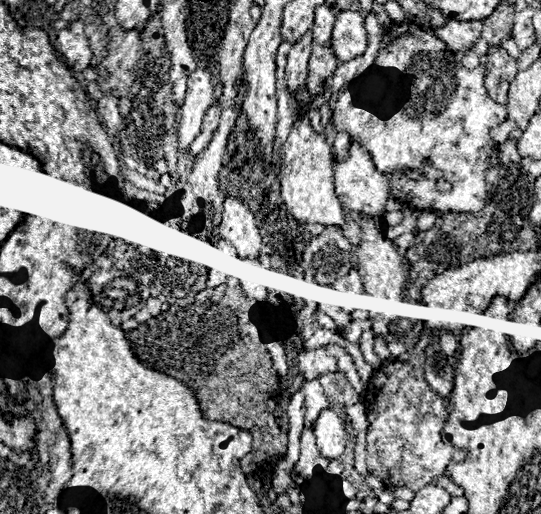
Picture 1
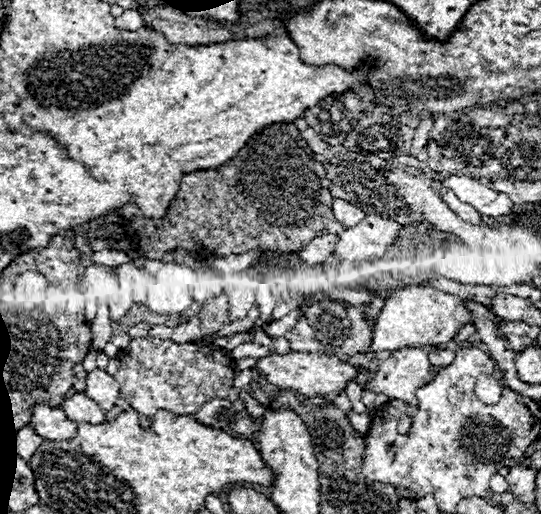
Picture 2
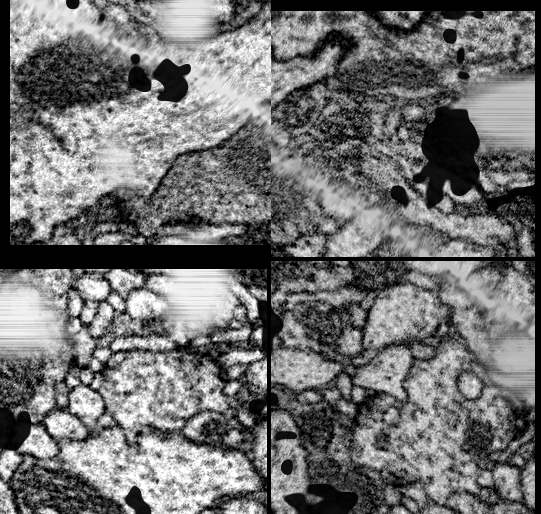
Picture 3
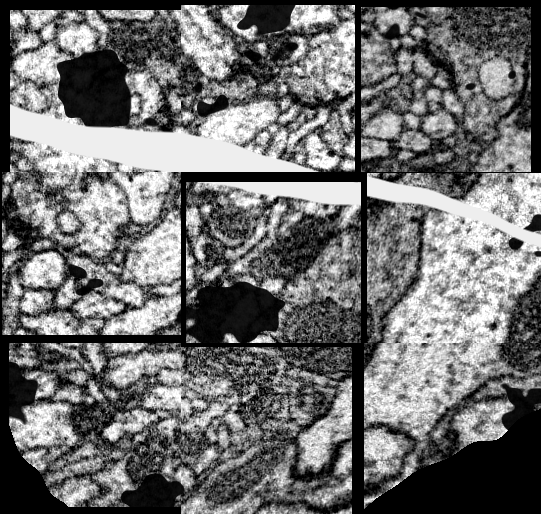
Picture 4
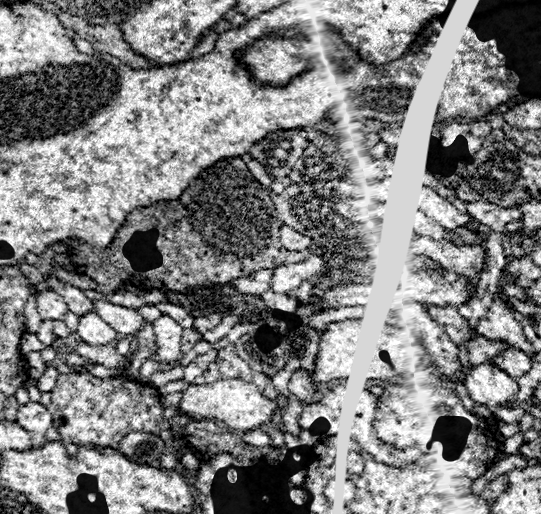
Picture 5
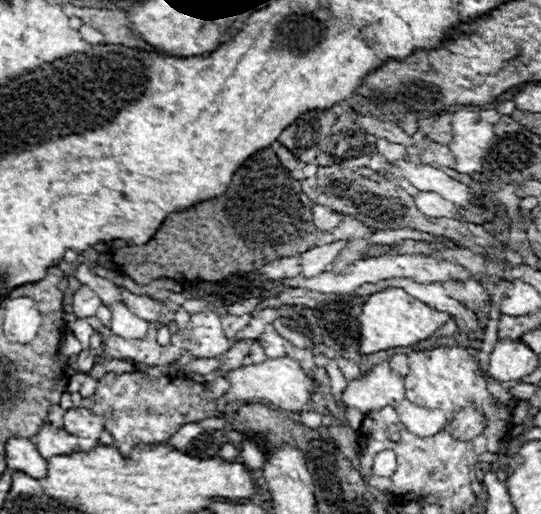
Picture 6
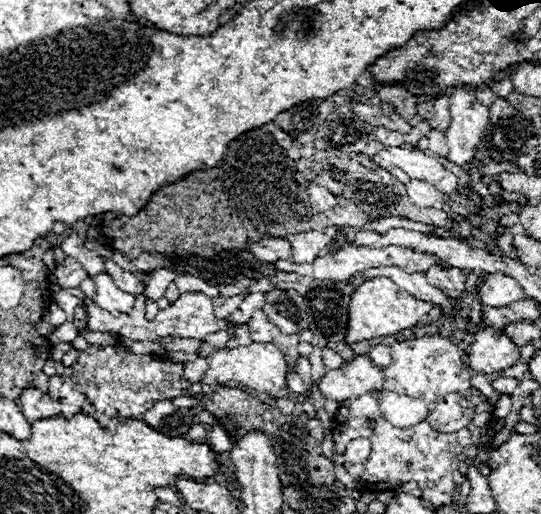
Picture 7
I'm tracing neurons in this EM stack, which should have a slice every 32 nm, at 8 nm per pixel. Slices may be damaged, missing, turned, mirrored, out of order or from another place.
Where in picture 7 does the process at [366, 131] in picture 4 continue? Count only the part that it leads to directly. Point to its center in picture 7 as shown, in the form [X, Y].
[109, 296]

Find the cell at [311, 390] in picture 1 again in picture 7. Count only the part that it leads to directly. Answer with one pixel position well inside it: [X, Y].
[134, 283]

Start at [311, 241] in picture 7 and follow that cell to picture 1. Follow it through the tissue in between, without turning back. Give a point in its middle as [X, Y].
[238, 223]

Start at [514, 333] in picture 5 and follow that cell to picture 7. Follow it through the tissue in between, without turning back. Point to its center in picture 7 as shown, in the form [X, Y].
[500, 290]

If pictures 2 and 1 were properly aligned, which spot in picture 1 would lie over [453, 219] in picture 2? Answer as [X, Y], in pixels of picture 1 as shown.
[217, 139]

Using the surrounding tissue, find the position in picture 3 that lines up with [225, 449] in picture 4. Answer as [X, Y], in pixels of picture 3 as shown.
[400, 107]

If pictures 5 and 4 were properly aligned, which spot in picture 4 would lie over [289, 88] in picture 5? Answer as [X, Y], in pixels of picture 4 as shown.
[337, 446]

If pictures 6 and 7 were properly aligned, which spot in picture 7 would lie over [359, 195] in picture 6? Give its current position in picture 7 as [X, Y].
[355, 180]

